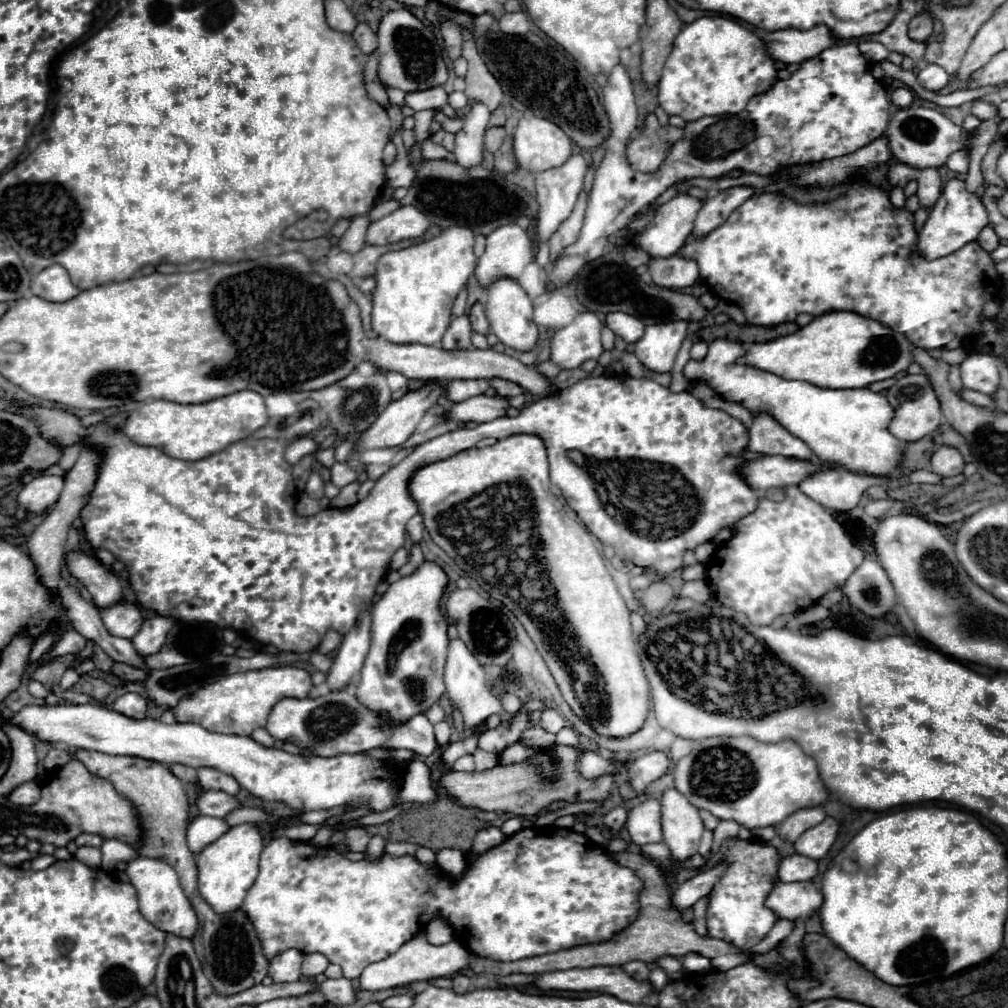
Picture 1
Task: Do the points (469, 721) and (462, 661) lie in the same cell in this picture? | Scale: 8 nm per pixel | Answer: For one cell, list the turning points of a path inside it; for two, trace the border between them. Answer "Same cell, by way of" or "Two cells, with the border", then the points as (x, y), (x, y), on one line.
Same cell, by way of (464, 691)

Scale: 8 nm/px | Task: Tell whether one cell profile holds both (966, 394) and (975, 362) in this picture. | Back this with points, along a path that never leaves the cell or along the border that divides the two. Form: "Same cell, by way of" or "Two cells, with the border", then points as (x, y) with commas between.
Two cells, with the border (963, 388), (979, 391), (980, 393), (983, 393), (984, 395), (989, 395), (991, 398), (993, 398)

